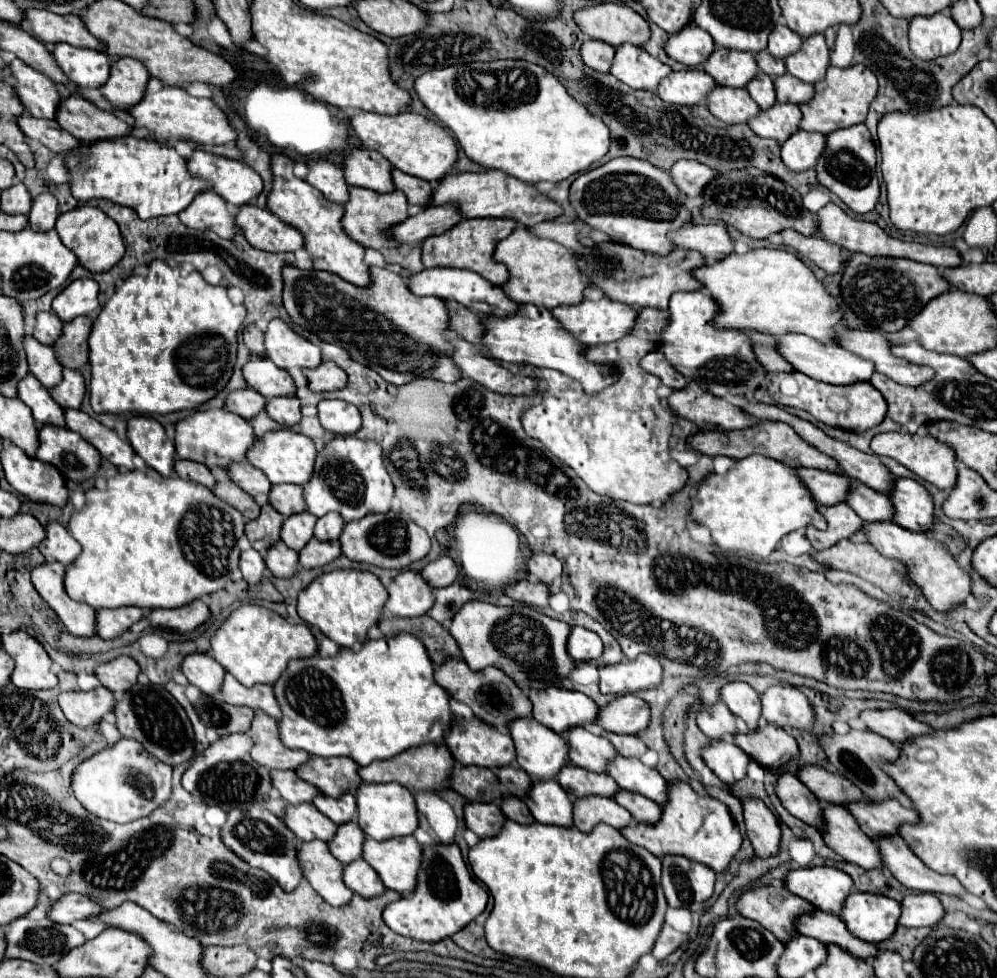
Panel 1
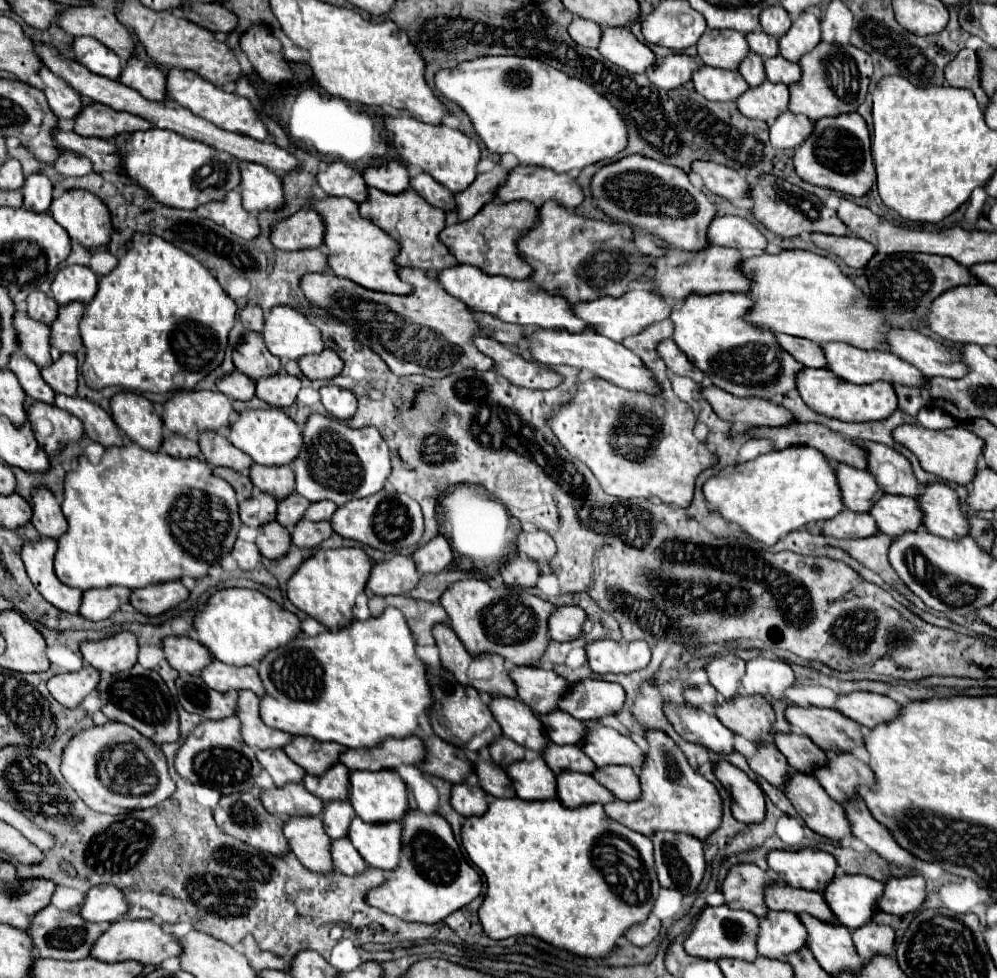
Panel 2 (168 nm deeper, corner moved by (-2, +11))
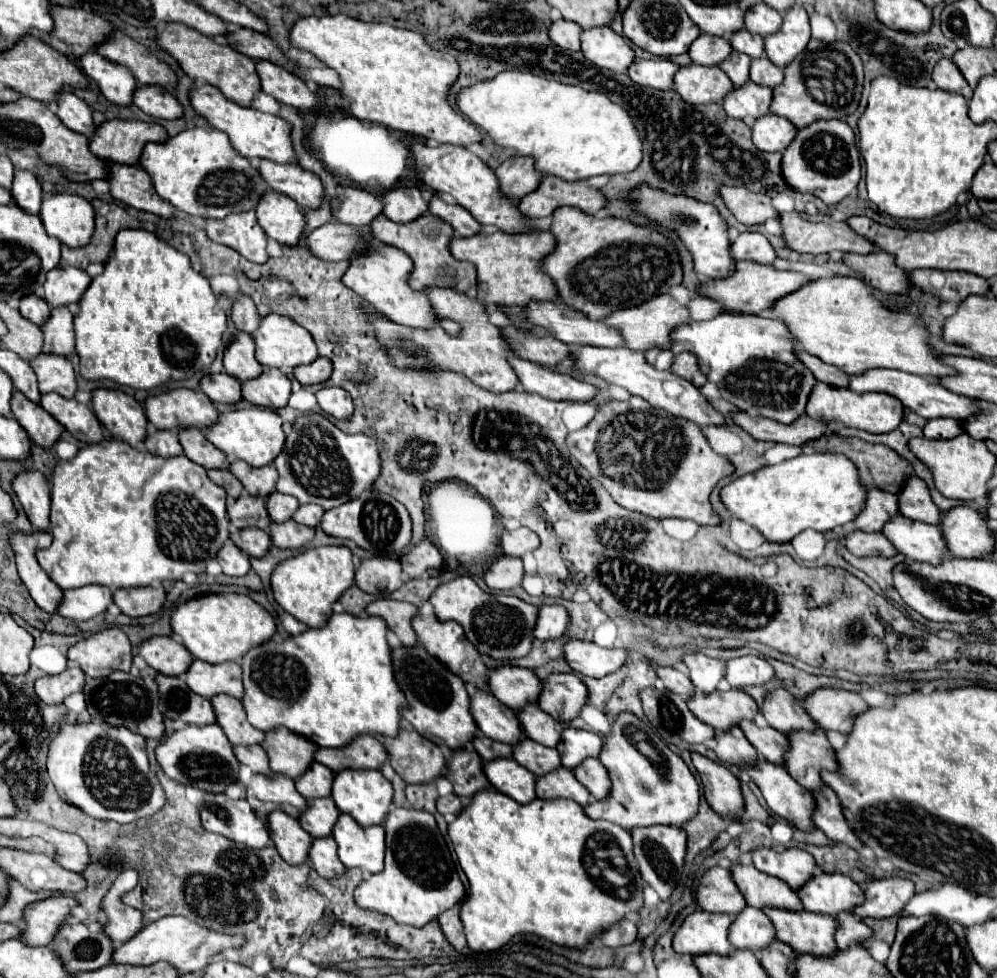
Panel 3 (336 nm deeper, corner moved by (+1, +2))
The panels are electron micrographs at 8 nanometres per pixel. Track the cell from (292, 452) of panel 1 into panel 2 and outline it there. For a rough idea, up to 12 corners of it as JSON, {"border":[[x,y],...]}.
{"border":[[279,408],[245,410],[229,442],[263,466],[289,466],[303,446]]}

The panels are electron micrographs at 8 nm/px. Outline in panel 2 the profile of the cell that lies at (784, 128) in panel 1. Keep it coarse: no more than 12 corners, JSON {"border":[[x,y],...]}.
{"border":[[763,82],[737,100],[743,116],[775,122],[789,110],[789,88]]}

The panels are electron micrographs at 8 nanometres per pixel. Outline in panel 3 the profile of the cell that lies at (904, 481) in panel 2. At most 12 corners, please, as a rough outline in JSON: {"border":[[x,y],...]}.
{"border":[[918,477],[898,495],[900,515],[940,525],[940,509]]}

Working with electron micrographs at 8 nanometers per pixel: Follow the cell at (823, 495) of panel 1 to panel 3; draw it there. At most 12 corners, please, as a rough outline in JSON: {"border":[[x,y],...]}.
{"border":[[868,491],[854,521],[860,531],[882,531],[898,515],[898,497]]}

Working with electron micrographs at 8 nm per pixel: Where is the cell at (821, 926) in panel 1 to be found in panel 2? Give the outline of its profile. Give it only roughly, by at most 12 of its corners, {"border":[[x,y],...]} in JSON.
{"border":[[779,882],[765,890],[771,910],[837,924],[821,896]]}

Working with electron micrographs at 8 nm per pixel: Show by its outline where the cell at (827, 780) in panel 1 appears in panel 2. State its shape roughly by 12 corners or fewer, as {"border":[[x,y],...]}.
{"border":[[801,732],[775,734],[793,770],[813,774],[827,754]]}

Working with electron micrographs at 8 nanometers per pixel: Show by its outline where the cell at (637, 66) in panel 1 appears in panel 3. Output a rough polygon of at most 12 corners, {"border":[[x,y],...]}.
{"border":[[610,27],[584,29],[588,61],[626,73],[634,53]]}

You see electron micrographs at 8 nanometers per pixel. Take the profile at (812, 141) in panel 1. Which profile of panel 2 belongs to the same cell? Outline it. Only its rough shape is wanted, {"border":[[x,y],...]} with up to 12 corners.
{"border":[[785,112],[769,126],[777,150],[797,148],[813,132],[813,122]]}

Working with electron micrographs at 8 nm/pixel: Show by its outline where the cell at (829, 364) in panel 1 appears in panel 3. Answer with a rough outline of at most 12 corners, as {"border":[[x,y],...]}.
{"border":[[894,369],[850,377],[856,393],[882,391],[924,419],[964,421],[974,399],[936,379]]}

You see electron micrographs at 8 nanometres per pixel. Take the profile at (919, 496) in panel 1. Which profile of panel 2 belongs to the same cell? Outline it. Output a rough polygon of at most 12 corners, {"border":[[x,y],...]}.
{"border":[[945,482],[917,498],[923,526],[941,538],[967,534],[959,498]]}

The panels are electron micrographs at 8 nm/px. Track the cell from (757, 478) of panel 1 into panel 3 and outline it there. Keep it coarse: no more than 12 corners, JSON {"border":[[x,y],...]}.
{"border":[[806,451],[720,497],[766,541],[854,521],[866,487],[848,457]]}

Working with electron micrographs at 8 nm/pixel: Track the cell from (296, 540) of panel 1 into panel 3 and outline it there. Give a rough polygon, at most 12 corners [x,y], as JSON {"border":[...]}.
{"border":[[270,493],[266,509],[270,521],[292,519],[298,499],[284,493]]}

